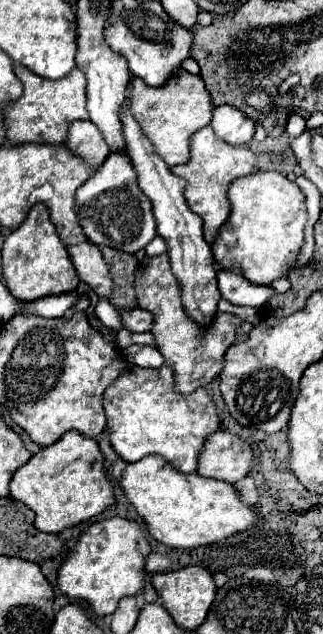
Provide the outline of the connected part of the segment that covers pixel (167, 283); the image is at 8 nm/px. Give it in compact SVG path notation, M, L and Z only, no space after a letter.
M168 254L148 258L148 262L138 266L136 270L138 306L152 312L154 316L152 334L156 338L158 350L166 358L168 366L174 370L176 390L180 394L190 394L196 388L210 384L222 372L224 354L234 344L236 328L242 324L242 318L228 312L216 312L214 320L208 326L200 326L182 308L180 294L182 294L182 288L170 270Z

